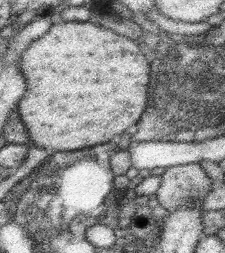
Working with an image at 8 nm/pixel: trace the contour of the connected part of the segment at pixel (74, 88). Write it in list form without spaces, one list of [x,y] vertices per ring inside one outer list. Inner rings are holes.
[[[55,21],[41,39],[33,41],[22,53],[22,59],[27,93],[19,101],[19,115],[27,127],[29,139],[37,147],[75,151],[107,143],[113,135],[121,135],[127,127],[135,125],[147,107],[149,63],[139,45],[93,22]]]

